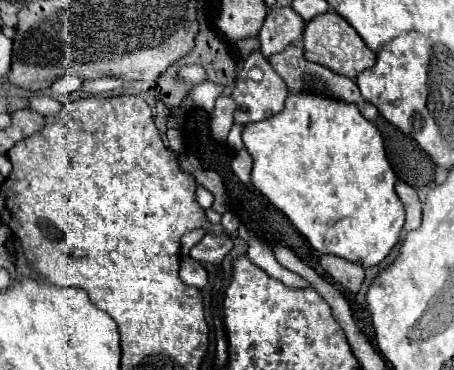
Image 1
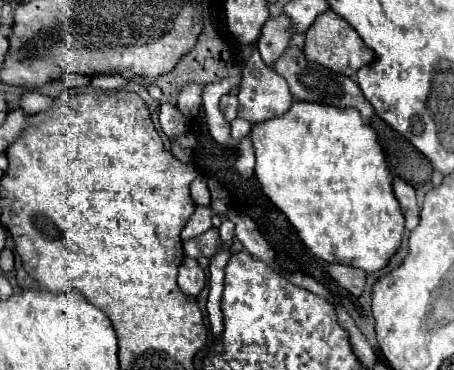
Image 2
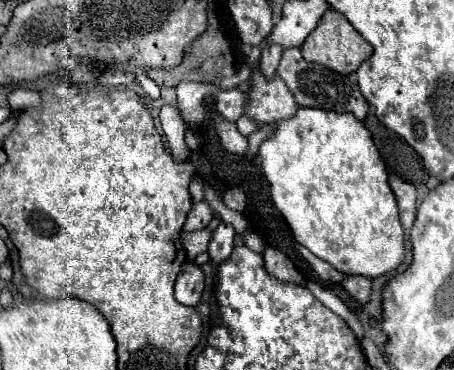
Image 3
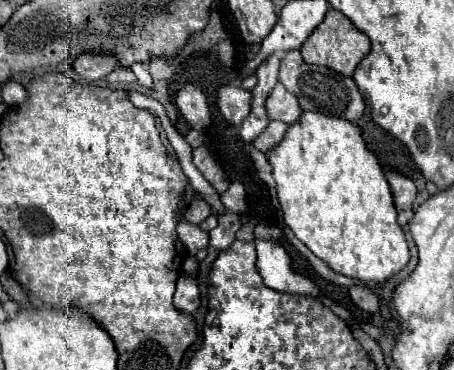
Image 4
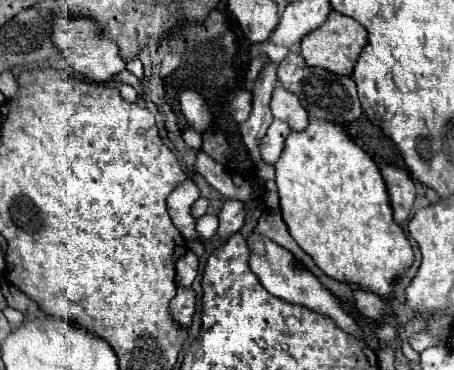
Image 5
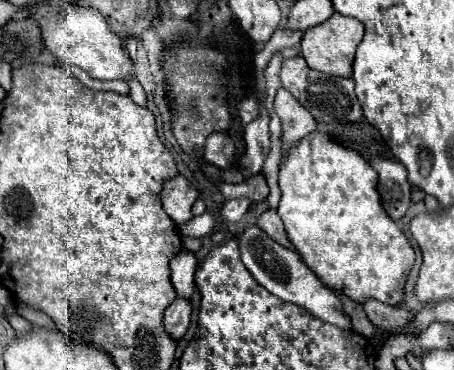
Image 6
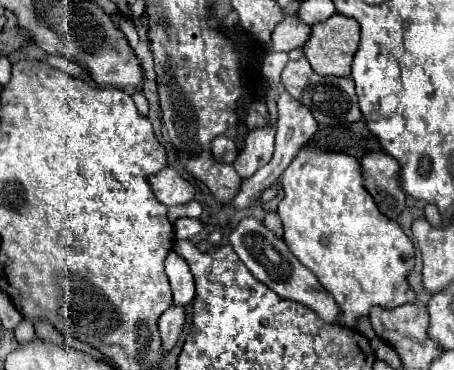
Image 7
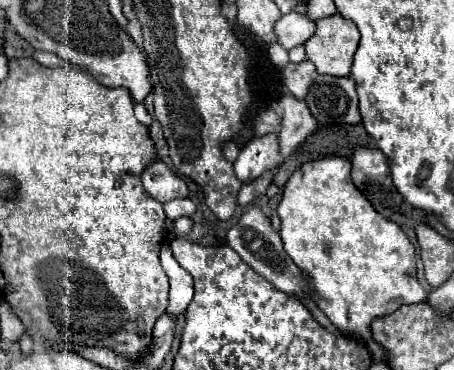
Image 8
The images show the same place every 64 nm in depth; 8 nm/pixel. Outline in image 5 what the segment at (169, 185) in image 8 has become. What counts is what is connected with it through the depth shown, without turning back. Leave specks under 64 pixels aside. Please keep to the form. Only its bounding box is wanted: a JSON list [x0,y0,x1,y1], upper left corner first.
[168,178,200,240]

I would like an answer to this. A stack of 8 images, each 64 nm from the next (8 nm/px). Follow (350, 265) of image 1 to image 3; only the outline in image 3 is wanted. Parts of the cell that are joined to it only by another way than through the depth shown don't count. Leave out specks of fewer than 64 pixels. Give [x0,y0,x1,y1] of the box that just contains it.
[342,276,372,304]

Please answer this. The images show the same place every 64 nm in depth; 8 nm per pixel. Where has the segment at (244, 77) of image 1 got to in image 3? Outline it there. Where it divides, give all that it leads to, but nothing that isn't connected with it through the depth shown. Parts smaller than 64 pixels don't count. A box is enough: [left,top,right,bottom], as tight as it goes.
[246,46,298,124]

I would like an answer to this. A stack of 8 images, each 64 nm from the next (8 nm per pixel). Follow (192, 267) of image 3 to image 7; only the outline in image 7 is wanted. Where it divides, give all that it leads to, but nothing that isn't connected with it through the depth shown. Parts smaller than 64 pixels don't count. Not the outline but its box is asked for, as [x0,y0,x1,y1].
[158,306,184,354]

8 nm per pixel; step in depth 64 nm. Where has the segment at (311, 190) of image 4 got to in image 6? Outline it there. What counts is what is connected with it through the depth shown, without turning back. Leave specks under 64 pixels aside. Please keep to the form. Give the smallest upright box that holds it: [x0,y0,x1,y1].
[278,132,414,306]

